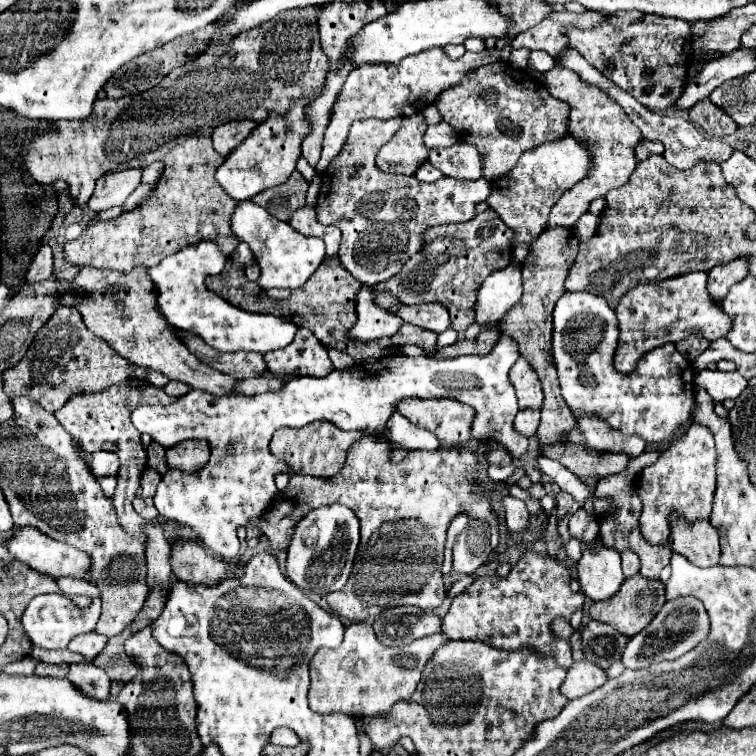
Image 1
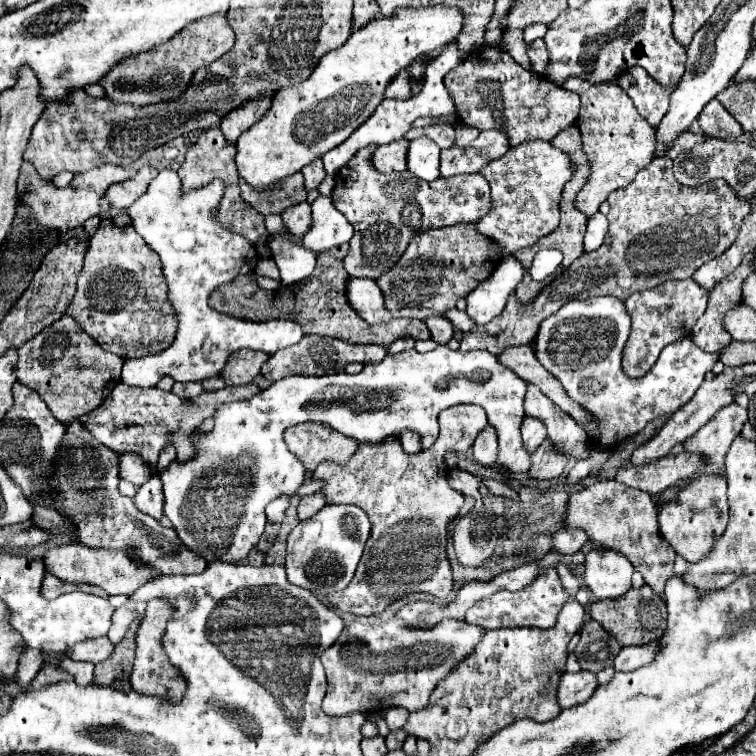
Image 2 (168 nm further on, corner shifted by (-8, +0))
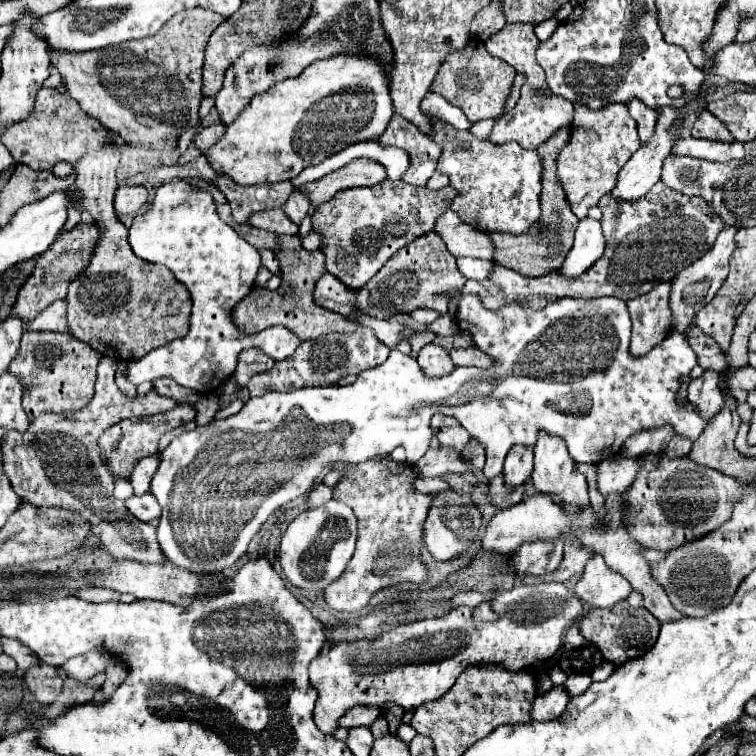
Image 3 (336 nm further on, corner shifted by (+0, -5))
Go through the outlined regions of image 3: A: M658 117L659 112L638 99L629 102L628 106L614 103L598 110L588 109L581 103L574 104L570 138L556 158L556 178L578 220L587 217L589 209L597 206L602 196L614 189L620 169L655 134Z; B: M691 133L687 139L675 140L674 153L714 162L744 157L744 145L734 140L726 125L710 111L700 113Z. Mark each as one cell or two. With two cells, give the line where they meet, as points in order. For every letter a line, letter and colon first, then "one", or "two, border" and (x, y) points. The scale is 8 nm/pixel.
A: two, border (628, 106), (629, 114), (636, 123), (637, 136), (641, 144)
B: two, border (691, 136), (722, 142), (734, 141)

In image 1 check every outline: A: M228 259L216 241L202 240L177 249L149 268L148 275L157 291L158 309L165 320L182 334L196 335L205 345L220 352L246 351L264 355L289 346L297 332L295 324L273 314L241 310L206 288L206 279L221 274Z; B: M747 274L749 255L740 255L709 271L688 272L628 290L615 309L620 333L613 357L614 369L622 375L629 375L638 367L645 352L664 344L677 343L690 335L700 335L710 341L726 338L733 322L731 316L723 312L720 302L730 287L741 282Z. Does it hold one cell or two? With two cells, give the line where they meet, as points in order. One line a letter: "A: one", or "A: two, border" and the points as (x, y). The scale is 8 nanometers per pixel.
A: one
B: two, border (709, 271), (706, 280), (707, 290), (709, 295), (719, 302)

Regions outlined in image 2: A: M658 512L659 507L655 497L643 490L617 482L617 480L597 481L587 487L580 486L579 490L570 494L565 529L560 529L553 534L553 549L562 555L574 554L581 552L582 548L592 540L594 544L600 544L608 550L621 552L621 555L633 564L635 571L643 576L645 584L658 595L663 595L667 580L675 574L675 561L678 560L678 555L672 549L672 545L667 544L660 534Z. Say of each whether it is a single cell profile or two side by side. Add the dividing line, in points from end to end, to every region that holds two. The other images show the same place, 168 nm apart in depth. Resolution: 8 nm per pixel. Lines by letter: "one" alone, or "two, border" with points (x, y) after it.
A: two, border (564, 529), (579, 527), (589, 540)

